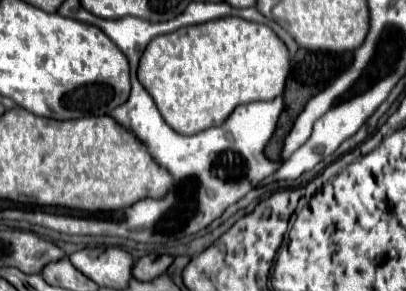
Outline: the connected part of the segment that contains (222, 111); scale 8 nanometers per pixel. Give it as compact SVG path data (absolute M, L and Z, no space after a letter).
M222 17L154 37L140 59L138 79L154 97L164 121L182 135L194 135L214 125L222 125L238 105L268 101L282 95L290 69L288 47L268 25L246 21L242 17Z

